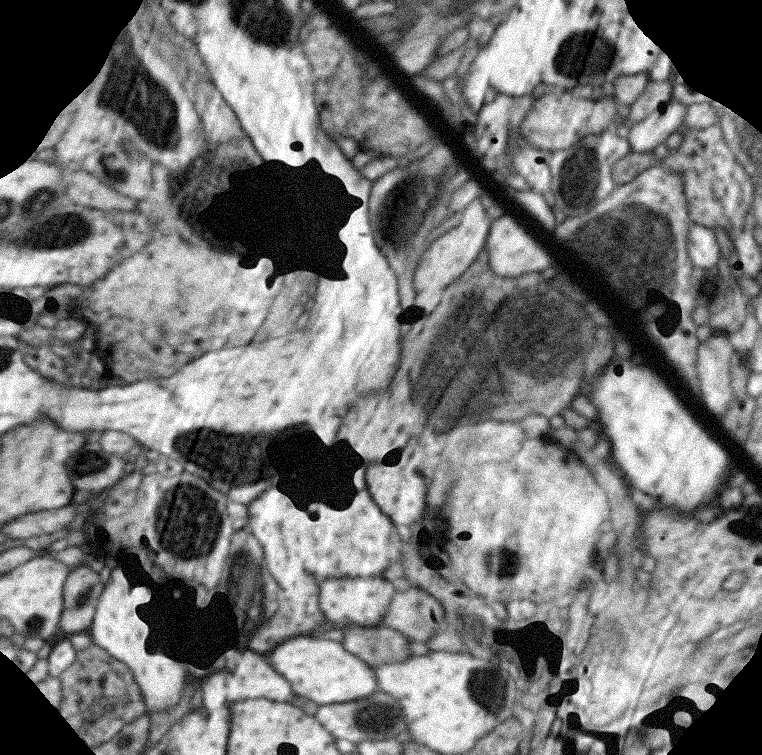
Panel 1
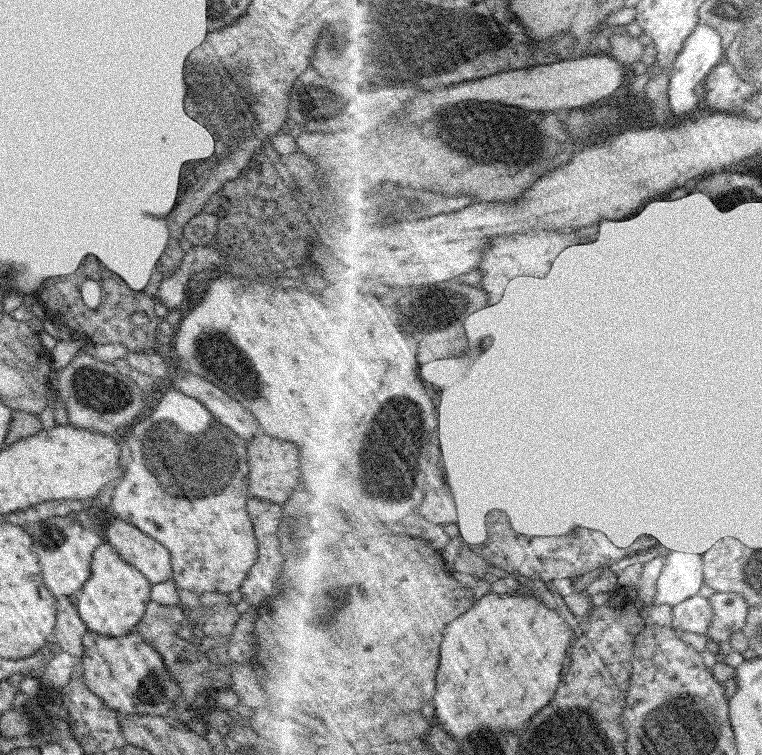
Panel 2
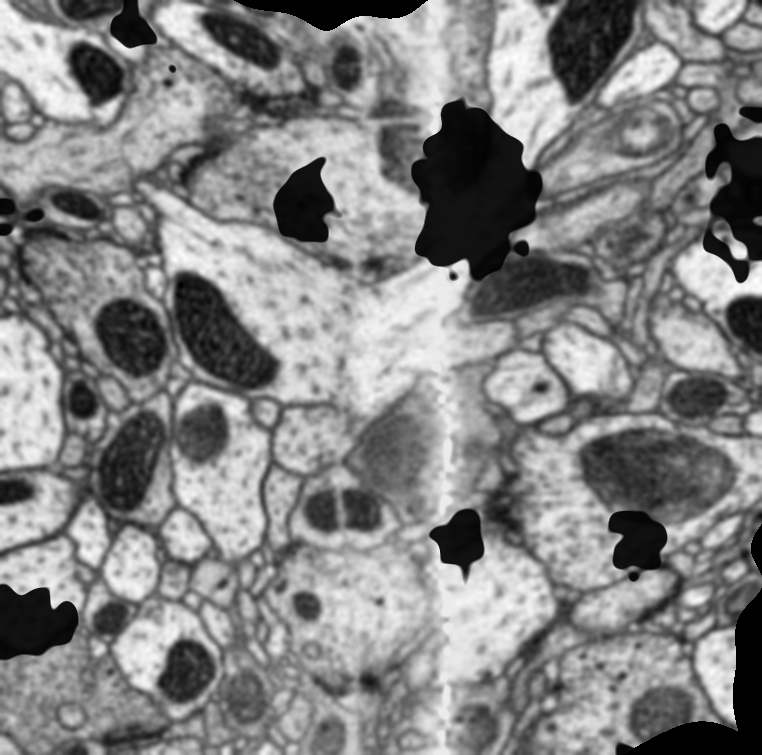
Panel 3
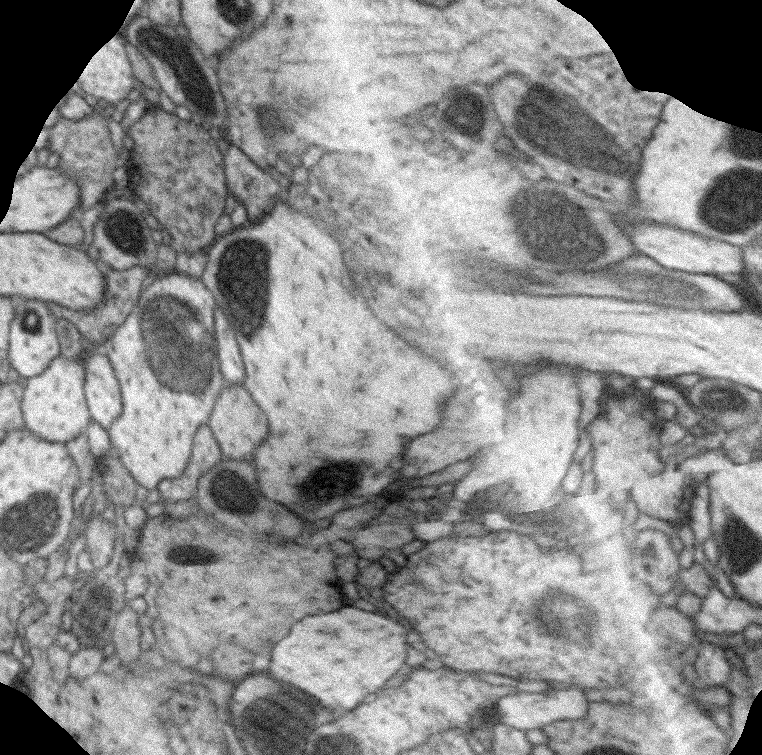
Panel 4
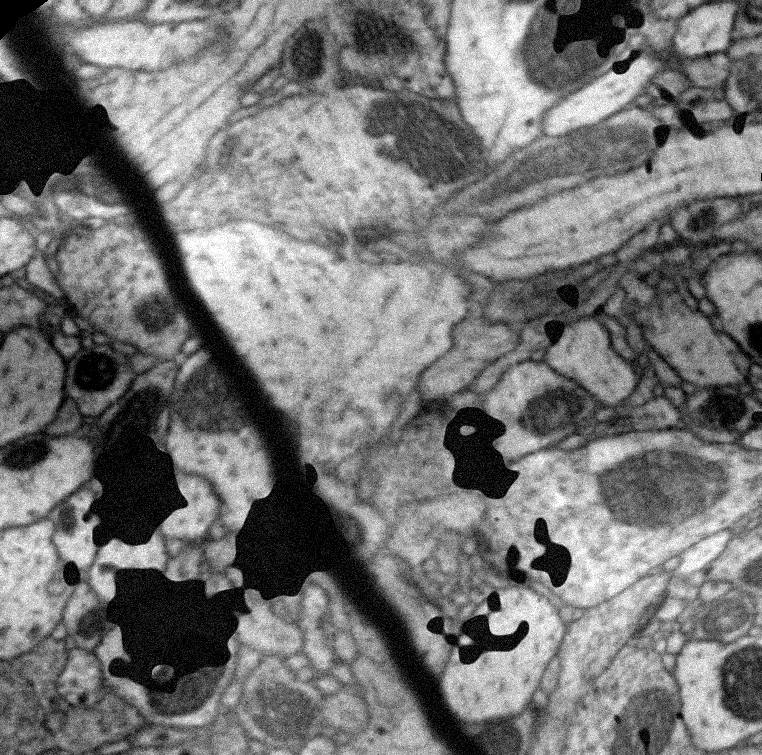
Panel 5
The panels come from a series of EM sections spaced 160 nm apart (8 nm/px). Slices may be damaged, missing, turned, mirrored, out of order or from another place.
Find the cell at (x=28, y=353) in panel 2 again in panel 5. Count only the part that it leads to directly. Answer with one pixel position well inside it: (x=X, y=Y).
(x=12, y=308)

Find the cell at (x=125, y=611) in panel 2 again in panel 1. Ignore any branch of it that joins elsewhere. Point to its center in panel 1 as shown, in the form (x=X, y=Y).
(x=321, y=671)

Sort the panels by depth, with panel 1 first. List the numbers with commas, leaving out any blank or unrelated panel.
1, 3, 5, 4, 2

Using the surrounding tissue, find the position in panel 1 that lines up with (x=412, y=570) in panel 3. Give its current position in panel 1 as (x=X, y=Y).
(x=563, y=460)

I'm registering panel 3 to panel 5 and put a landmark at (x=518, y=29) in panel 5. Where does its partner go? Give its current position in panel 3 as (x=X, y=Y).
(x=560, y=15)

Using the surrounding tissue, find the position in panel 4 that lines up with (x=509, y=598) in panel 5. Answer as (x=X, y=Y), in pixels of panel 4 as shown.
(x=388, y=615)

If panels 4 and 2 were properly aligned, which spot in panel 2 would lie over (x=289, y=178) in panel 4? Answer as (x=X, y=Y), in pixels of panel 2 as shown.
(x=197, y=236)

